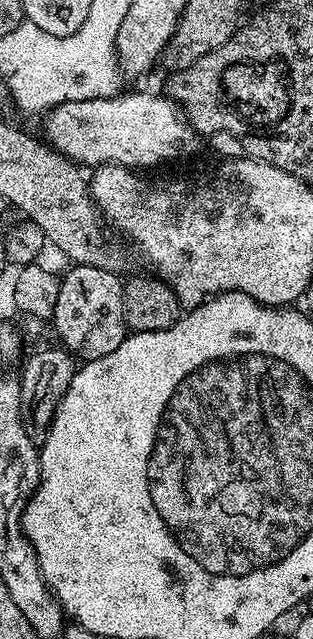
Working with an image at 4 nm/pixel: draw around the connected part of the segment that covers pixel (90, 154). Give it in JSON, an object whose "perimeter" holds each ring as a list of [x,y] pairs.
{"perimeter":[[[126,92],[115,98],[55,106],[45,117],[48,118],[44,122],[47,141],[65,158],[89,168],[109,164],[148,168],[144,166],[160,166],[175,158],[188,158],[199,148],[201,139],[184,117],[184,111],[171,98],[160,94]]]}

